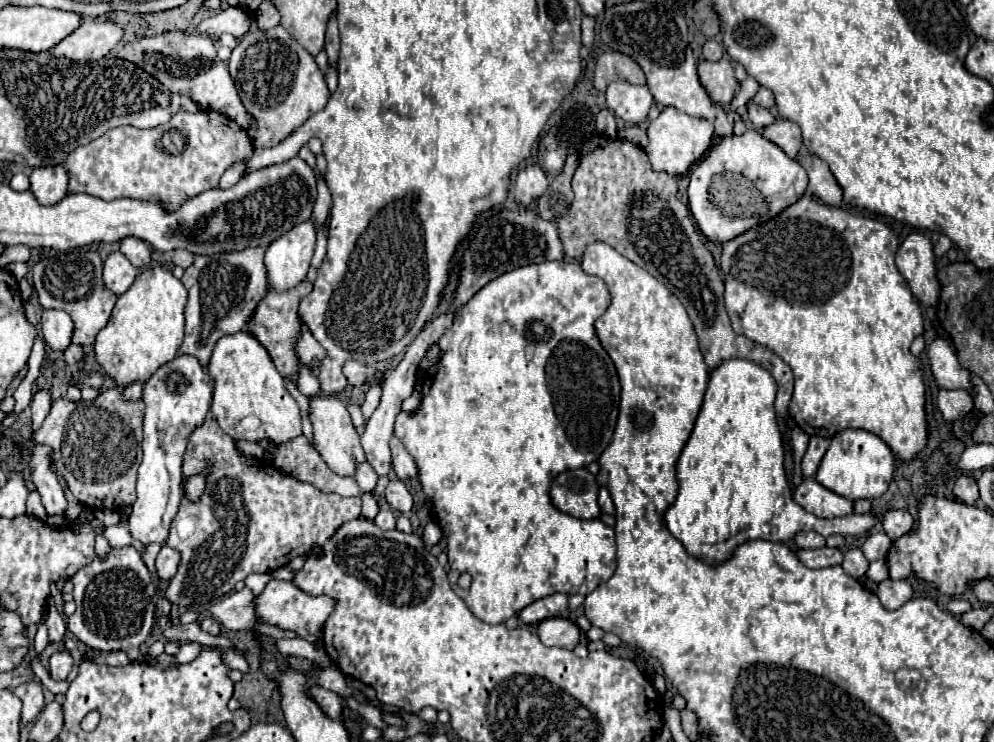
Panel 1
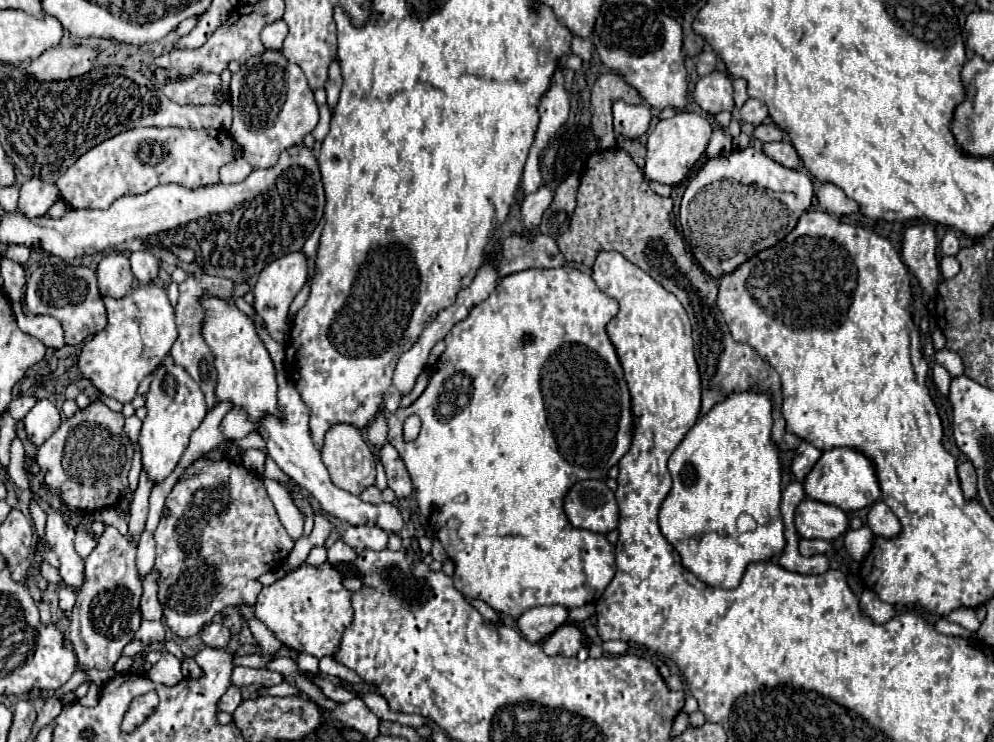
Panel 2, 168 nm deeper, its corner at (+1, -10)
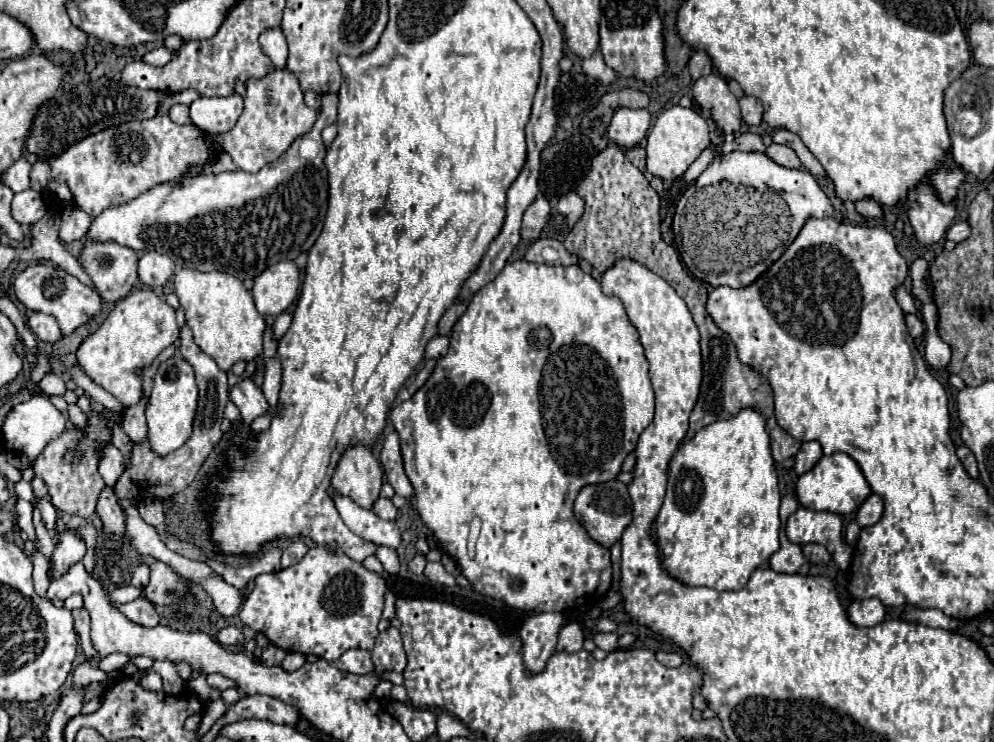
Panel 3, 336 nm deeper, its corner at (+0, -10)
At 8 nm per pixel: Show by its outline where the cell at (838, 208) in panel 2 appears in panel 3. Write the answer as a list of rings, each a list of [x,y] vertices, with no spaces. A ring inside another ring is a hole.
[[[860,199],[860,201],[856,201],[856,209],[864,217],[880,217],[882,215],[882,207],[876,201],[872,201],[872,199]]]

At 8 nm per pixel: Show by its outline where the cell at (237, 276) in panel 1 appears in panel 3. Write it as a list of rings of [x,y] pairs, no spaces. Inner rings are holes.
[[[184,325],[180,329],[180,353],[182,357],[192,365],[194,373],[196,373],[196,383],[200,389],[200,397],[198,397],[198,411],[194,417],[194,431],[190,435],[190,439],[174,453],[170,453],[168,457],[158,457],[148,441],[144,441],[142,445],[134,445],[134,455],[132,455],[132,467],[126,469],[116,487],[114,493],[116,497],[124,499],[124,497],[132,497],[132,499],[168,499],[180,491],[184,491],[196,477],[198,469],[202,467],[204,459],[214,451],[214,447],[220,443],[222,439],[222,431],[220,431],[220,423],[222,423],[222,413],[224,407],[228,403],[228,385],[226,385],[226,373],[222,369],[218,369],[218,365],[214,363],[214,359],[210,355],[206,355],[192,339],[192,331],[188,325]]]

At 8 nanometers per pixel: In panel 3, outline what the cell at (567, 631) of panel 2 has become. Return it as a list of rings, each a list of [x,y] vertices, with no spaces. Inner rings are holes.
[[[566,623],[566,625],[560,629],[556,651],[576,653],[576,651],[580,651],[580,649],[582,649],[582,643],[584,643],[582,627],[580,627],[578,623]]]

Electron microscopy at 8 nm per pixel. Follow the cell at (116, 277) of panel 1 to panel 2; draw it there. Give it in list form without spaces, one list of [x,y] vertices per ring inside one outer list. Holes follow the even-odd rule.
[[[109,253],[97,265],[99,291],[113,299],[121,299],[127,295],[133,283],[133,273],[129,267],[129,259],[123,253]]]

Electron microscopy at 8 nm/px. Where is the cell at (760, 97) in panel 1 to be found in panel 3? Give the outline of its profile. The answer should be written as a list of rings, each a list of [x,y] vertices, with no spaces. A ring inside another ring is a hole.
[[[742,97],[740,99],[740,107],[742,107],[742,119],[748,123],[748,125],[760,125],[762,121],[762,115],[764,115],[764,107],[760,103],[760,99],[756,97]]]

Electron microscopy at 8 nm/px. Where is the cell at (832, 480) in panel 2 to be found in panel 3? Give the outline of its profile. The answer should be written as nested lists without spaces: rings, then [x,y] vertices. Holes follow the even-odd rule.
[[[834,453],[834,455],[824,455],[816,467],[812,467],[810,471],[806,471],[804,475],[800,475],[798,483],[796,483],[796,495],[802,507],[808,507],[812,511],[832,511],[838,515],[846,515],[852,513],[854,509],[860,507],[860,503],[864,503],[864,499],[868,499],[868,495],[872,495],[872,489],[868,485],[868,481],[864,479],[858,463],[846,455],[846,453]]]

